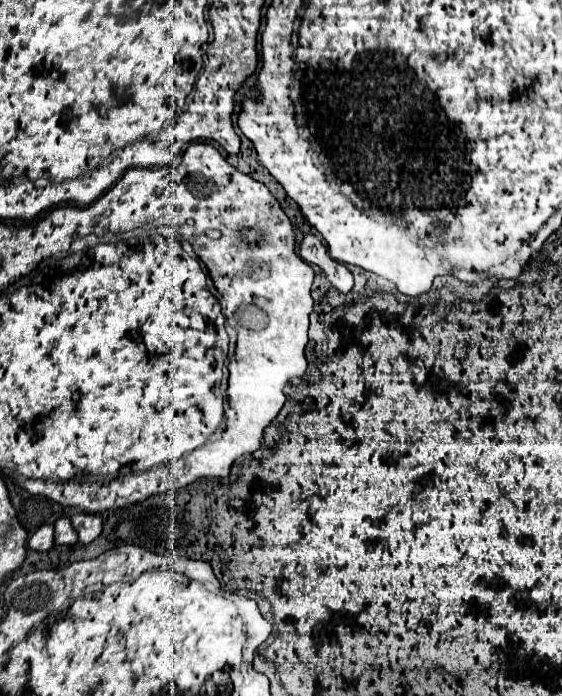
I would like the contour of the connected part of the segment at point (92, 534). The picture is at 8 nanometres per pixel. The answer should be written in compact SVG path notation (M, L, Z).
M81 512L81 514L71 516L71 522L73 522L75 530L79 532L79 542L83 542L83 544L93 542L103 530L103 518L97 514Z

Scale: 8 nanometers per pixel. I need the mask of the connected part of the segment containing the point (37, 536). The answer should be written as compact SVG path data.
M53 524L41 526L41 528L29 538L29 548L31 548L31 550L37 550L37 552L53 548L53 534L55 534Z

